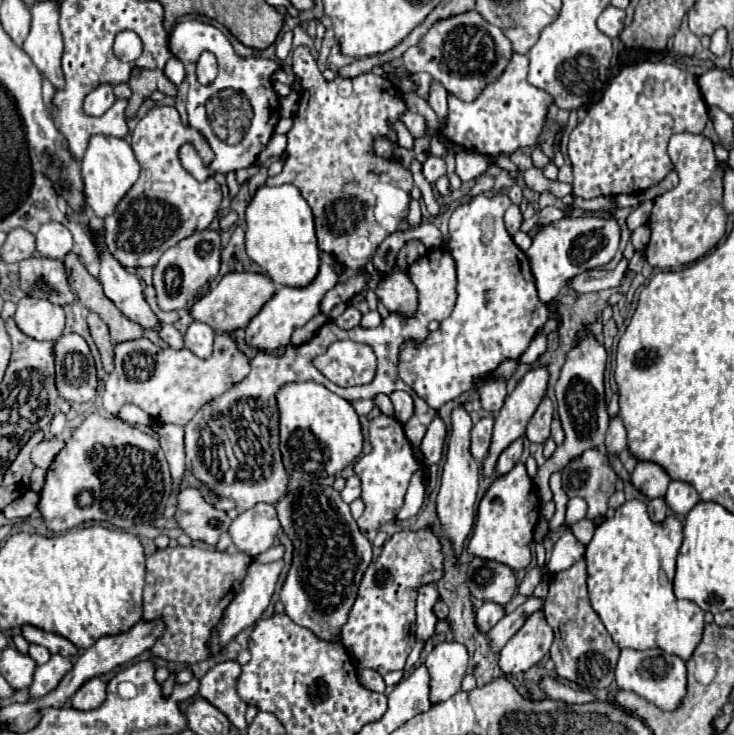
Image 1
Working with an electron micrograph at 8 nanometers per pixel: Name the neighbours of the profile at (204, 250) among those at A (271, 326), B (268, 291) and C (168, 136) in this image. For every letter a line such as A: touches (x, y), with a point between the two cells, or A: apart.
A: apart
B: touches (198, 297)
C: touches (177, 243)

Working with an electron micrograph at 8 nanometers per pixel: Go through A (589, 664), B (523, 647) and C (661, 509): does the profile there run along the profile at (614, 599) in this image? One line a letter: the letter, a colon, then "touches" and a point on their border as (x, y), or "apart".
A: touches (593, 608)
B: apart
C: touches (651, 518)

